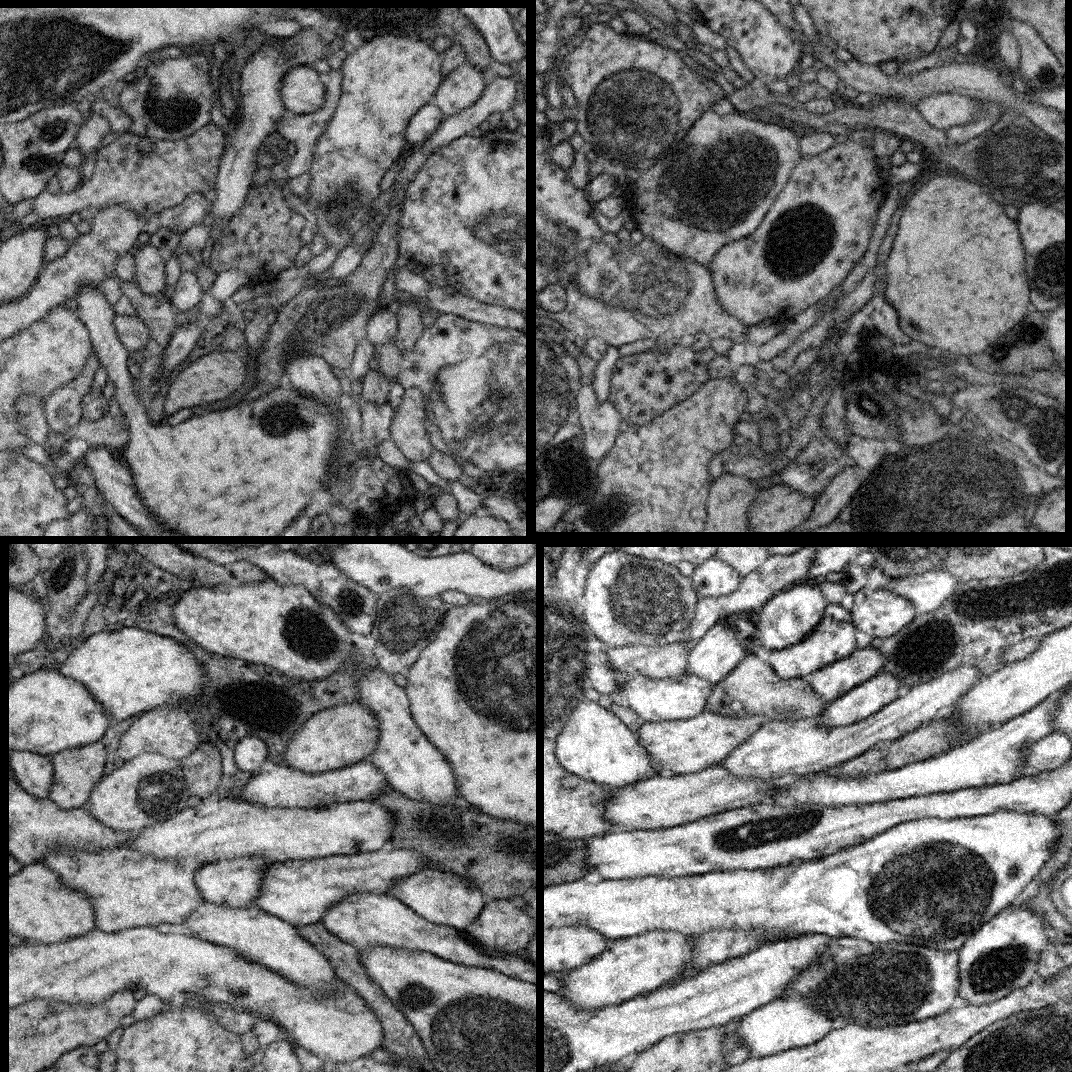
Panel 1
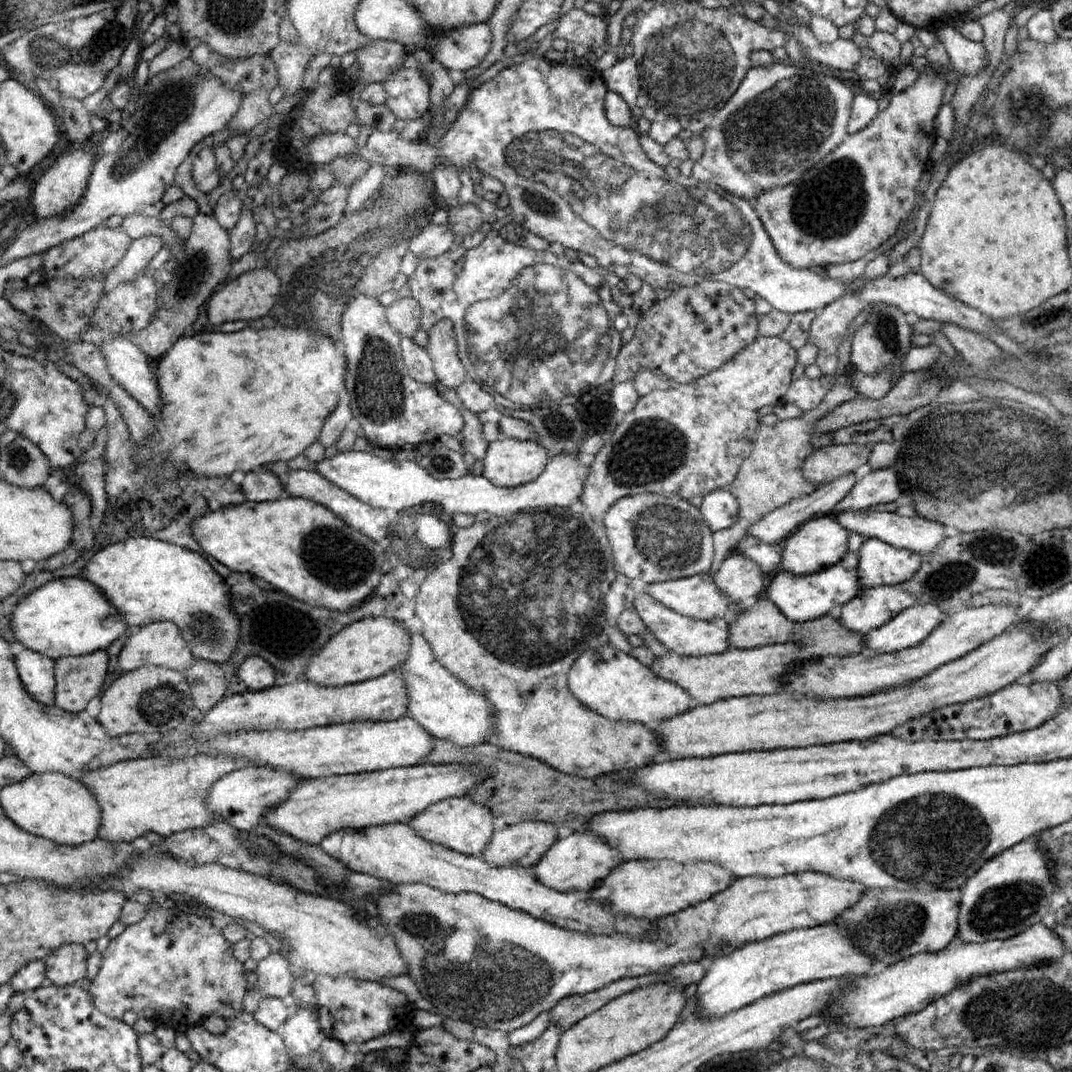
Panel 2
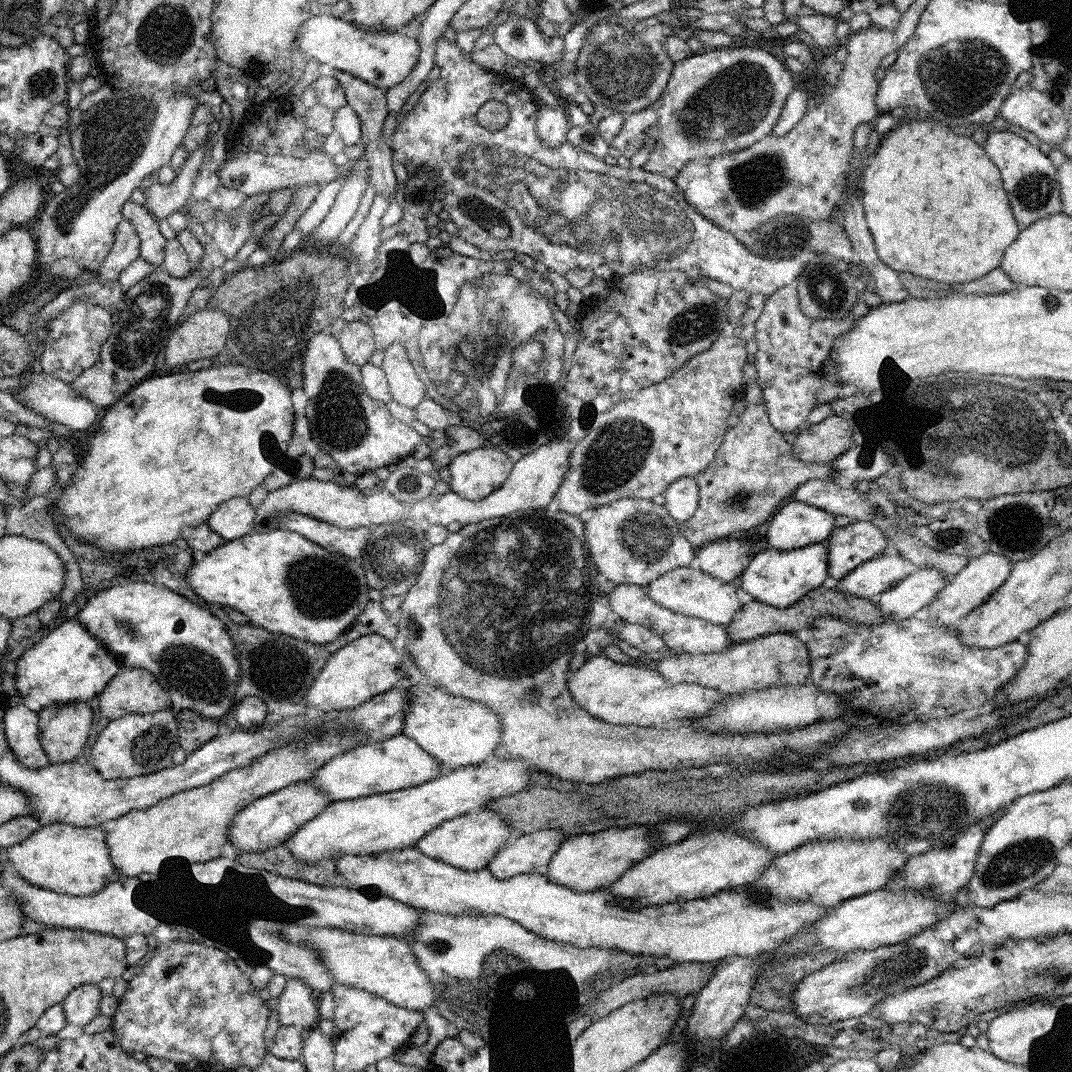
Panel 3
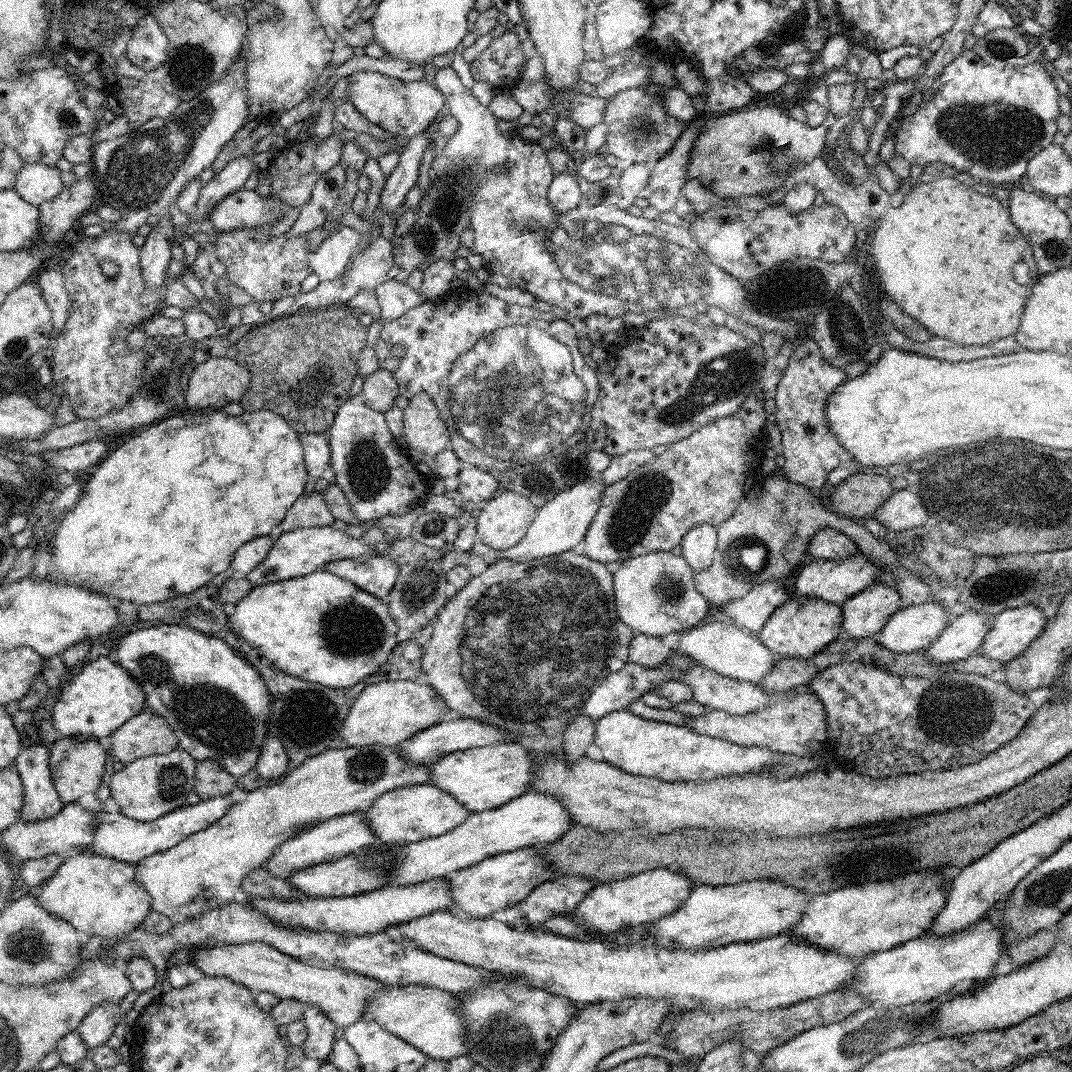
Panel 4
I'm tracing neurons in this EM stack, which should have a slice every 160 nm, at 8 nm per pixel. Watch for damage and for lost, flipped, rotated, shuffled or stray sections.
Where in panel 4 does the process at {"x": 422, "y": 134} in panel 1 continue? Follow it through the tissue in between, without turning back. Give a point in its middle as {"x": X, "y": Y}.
{"x": 405, "y": 109}

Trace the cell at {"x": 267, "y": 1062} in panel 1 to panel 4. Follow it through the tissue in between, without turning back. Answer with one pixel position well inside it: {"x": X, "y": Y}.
{"x": 320, "y": 1042}

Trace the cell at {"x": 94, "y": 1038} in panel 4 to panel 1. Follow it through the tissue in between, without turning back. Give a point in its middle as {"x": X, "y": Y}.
{"x": 77, "y": 1069}

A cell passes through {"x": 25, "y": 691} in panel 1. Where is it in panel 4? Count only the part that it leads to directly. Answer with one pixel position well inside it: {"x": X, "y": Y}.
{"x": 104, "y": 698}

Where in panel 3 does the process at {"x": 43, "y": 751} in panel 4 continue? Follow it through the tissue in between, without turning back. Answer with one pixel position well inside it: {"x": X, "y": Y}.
{"x": 23, "y": 726}

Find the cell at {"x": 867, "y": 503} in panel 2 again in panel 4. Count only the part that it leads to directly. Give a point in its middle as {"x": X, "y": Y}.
{"x": 905, "y": 512}

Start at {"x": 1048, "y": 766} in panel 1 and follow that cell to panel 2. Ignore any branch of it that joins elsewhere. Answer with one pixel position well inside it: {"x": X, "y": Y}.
{"x": 1021, "y": 706}

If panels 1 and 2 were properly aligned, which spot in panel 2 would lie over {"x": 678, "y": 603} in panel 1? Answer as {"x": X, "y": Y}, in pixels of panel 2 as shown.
{"x": 689, "y": 539}

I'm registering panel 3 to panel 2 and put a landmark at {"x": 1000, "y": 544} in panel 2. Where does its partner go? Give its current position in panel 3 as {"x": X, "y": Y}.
{"x": 970, "y": 515}

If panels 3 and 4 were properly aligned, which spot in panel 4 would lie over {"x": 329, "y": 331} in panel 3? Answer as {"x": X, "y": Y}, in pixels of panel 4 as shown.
{"x": 352, "y": 375}

